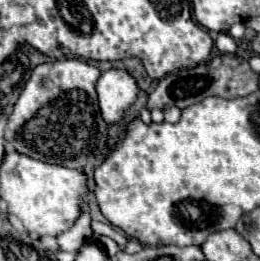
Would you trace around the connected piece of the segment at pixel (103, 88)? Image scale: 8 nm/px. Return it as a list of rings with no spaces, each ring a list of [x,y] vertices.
[[[107,70],[97,80],[101,116],[107,124],[119,122],[137,98],[137,82],[125,70]]]

